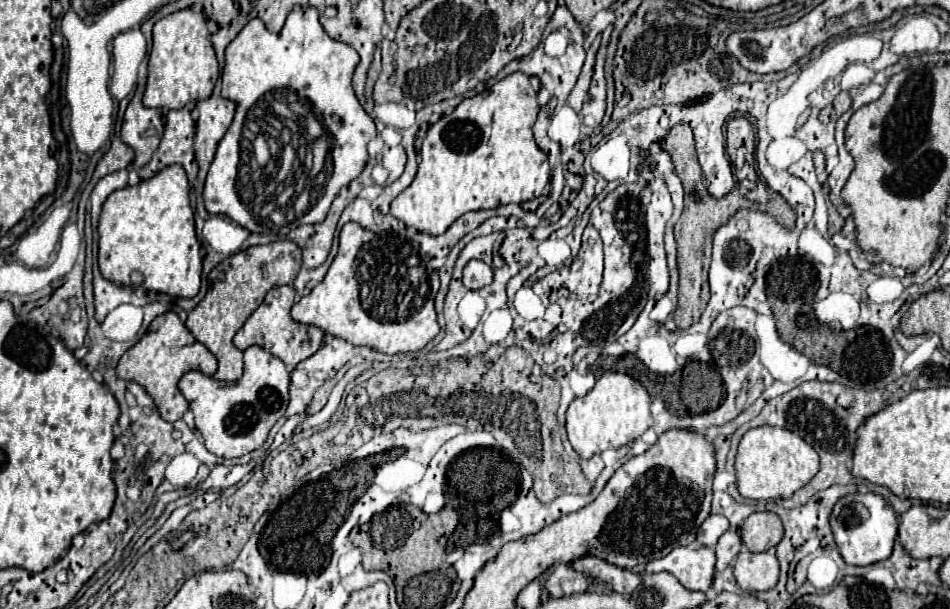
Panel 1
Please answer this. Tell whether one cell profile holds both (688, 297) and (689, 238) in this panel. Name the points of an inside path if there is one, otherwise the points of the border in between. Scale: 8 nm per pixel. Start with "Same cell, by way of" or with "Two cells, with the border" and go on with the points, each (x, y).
Same cell, by way of (684, 268)

